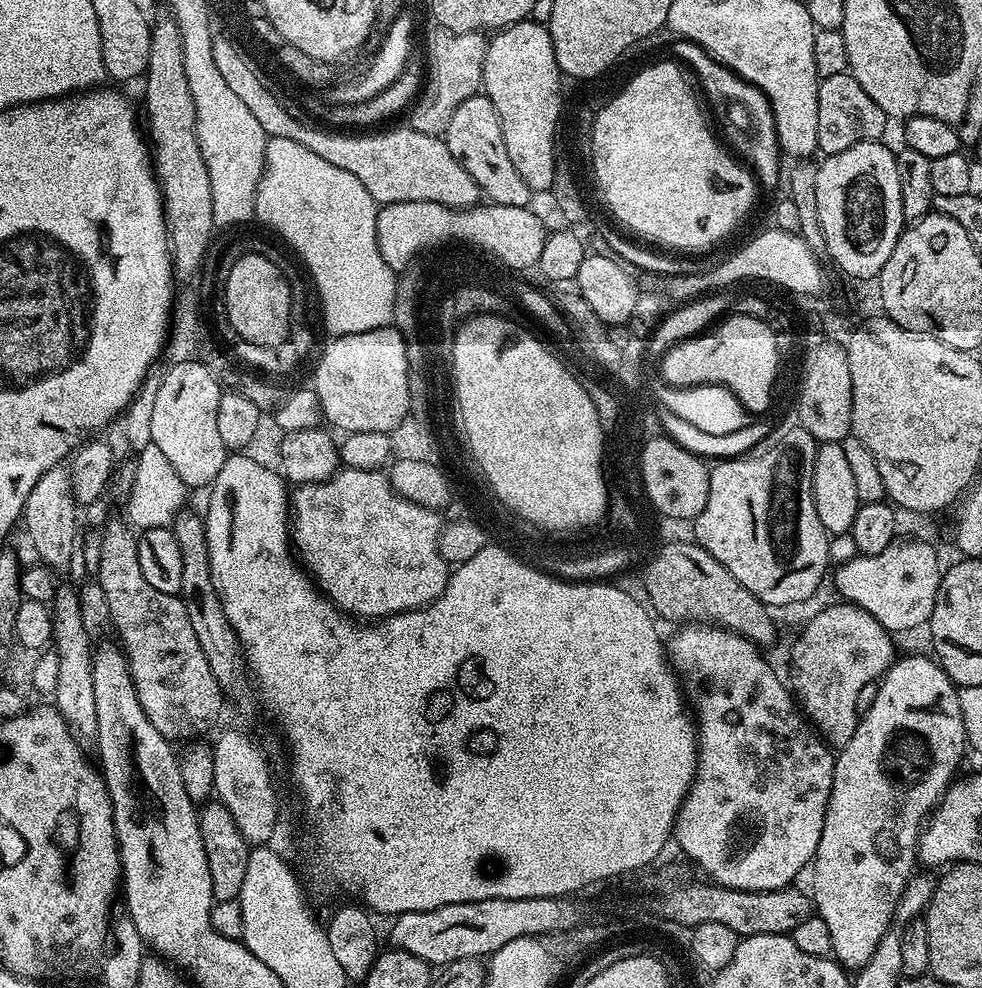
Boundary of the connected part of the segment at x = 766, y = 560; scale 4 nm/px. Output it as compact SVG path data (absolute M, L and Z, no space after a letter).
M793 426L793 428L780 428L769 431L762 442L758 442L752 449L743 456L735 458L724 458L719 461L717 468L710 471L710 498L706 498L706 506L702 514L698 514L694 521L696 527L695 543L705 548L714 556L746 588L751 594L757 596L766 605L773 609L780 608L783 604L800 604L803 600L808 600L820 588L820 583L824 580L828 568L830 572L830 561L828 558L828 532L818 522L818 510L814 510L814 490L812 489L812 479L814 478L814 458L818 441L814 439L804 428Z

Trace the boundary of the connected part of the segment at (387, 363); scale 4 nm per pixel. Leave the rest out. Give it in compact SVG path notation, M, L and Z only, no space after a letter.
M396 327L375 328L369 332L337 336L329 341L316 364L314 387L320 399L323 419L333 429L341 428L344 434L391 433L400 423L409 419L408 342Z

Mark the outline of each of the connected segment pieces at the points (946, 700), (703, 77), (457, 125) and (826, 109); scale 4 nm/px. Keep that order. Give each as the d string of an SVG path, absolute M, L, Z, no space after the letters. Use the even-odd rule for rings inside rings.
M931 655L928 656L904 656L901 660L900 657L893 659L892 665L888 667L888 671L879 681L874 704L859 717L854 730L854 738L850 738L850 742L846 742L846 746L839 749L834 756L836 765L832 771L832 789L826 806L826 818L822 822L822 838L818 838L816 858L810 865L810 873L812 872L810 896L814 901L815 911L826 922L826 927L830 929L832 956L848 970L858 970L866 962L870 962L870 954L874 954L878 942L882 942L882 938L893 927L896 907L902 898L904 888L914 875L912 867L917 867L918 864L918 845L922 825L932 809L944 797L944 791L957 779L958 773L956 771L960 768L960 759L963 758L964 752L966 753L964 723L962 722L960 694L957 685L953 684L939 663Z
M683 38L677 39L675 42L677 43L676 52L681 56L679 59L685 65L688 63L696 71L697 78L704 83L704 88L710 95L721 96L724 102L741 103L746 108L746 113L749 115L749 122L751 124L750 135L752 134L752 145L748 148L749 154L752 155L752 164L750 163L751 171L754 173L755 179L758 181L761 189L776 188L779 184L781 187L780 160L782 161L782 153L780 151L780 143L778 142L778 130L776 129L774 114L772 113L768 96L757 84L751 84L750 81L737 76L732 69L727 68L720 61L712 57L705 48L699 48L691 40Z
M477 94L466 98L458 110L454 110L454 118L450 118L450 126L445 130L443 141L448 145L450 154L462 162L466 174L474 178L481 193L491 203L502 206L529 207L533 202L534 193L522 182L522 174L514 170L514 162L510 162L510 154L506 154L506 142L502 134L502 126L490 98Z
M848 72L834 74L834 78L820 81L816 147L824 156L842 154L842 150L850 150L850 146L858 142L883 141L888 124L890 118L882 110L882 106L878 106L878 102L874 102L874 98L870 98L870 94L866 94L866 90L862 90L862 86L858 86L858 82Z

